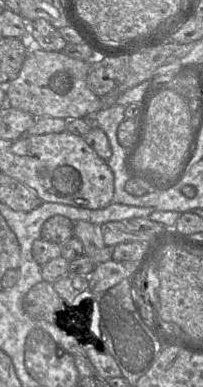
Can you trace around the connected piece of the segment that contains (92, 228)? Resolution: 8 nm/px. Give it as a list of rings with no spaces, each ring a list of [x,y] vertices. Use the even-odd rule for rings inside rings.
[[[85,220],[73,222],[74,236],[82,242],[85,254],[95,265],[112,259],[112,248],[105,244],[99,225]]]

